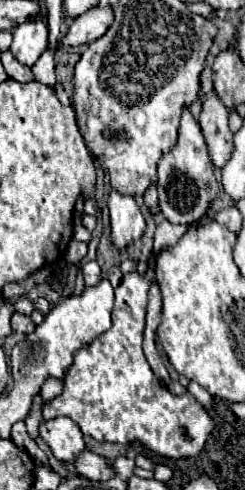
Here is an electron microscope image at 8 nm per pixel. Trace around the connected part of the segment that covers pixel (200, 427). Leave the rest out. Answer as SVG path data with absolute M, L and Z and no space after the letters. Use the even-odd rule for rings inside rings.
M148 269L146 275L128 273L122 277L112 309L112 329L102 333L92 345L78 351L74 357L74 363L70 371L63 379L64 391L54 401L46 403L42 413L44 419L54 419L58 416L70 417L86 435L94 435L96 441L112 441L120 445L128 443L140 443L148 447L150 451L162 455L162 457L194 457L202 451L214 423L206 409L202 409L196 399L190 393L184 393L180 397L172 395L164 383L152 373L144 353L142 353L142 335L144 335L144 317L146 317L146 305L148 305L148 287L154 281L154 271Z

